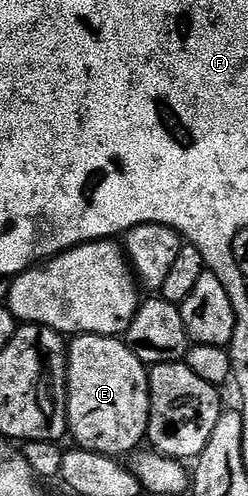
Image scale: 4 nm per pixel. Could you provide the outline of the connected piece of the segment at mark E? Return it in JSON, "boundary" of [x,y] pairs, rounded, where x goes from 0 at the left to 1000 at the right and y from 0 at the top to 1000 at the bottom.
{"boundary":[[[310,677],[282,688],[270,704],[270,859],[282,885],[302,885],[298,893],[323,903],[423,915],[468,923],[496,923],[508,911],[540,913],[565,901],[560,893],[581,893],[593,875],[593,853],[609,841],[609,770],[601,764],[597,736],[548,722],[512,702],[492,683],[460,677]]]}

